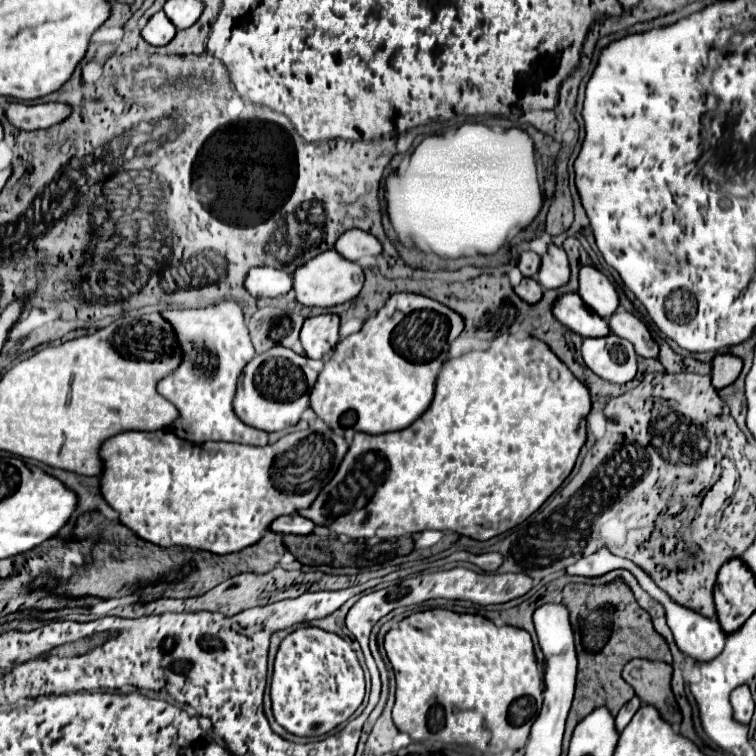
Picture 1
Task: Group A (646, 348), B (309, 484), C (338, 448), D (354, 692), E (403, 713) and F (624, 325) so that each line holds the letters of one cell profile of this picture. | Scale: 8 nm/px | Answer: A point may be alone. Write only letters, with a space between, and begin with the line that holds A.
A F
B C
D
E

